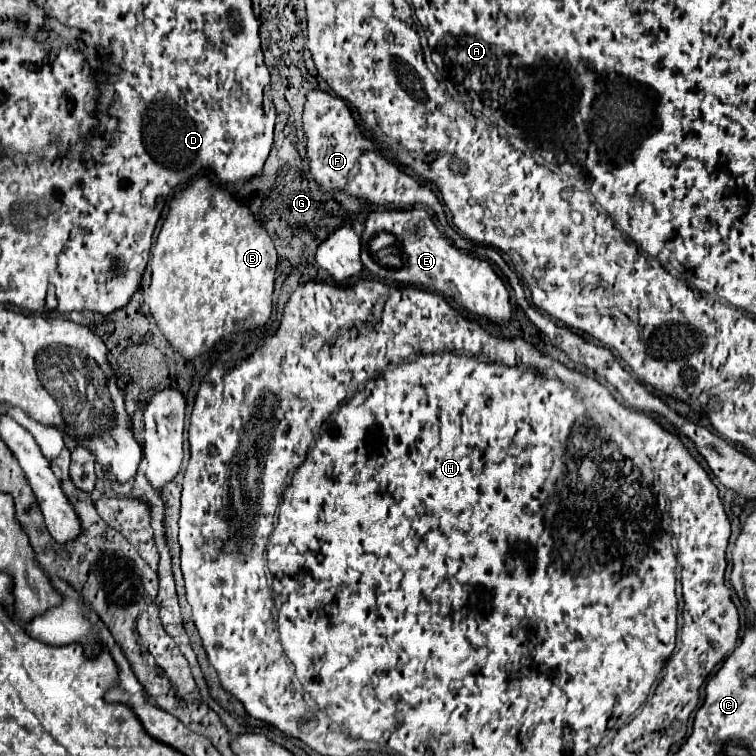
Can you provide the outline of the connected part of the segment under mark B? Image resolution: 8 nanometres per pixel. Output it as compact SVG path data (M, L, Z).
M208 175L198 177L186 189L178 191L168 207L162 231L150 251L150 313L168 343L186 359L194 359L200 353L210 351L218 339L254 329L270 319L278 255L268 231L254 219L252 211L236 201L226 189L216 187Z

